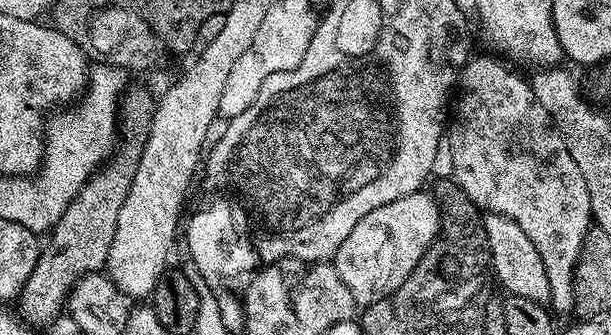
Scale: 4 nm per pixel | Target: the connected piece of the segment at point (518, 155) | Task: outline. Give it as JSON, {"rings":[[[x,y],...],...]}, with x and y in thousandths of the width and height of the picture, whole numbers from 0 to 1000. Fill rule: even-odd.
{"rings":[[[774,167],[753,212],[750,275],[730,385],[730,457],[740,466],[740,516],[746,525],[741,531],[774,612],[794,612],[794,627],[828,642],[861,690],[867,725],[874,725],[881,761],[887,761],[887,797],[894,797],[902,919],[912,937],[933,934],[941,919],[938,845],[946,773],[959,701],[972,672],[966,570],[959,570],[959,534],[953,510],[946,510],[946,487],[939,487],[894,319],[881,307],[869,251],[841,209],[830,206],[838,200],[823,179],[805,170]]]}

